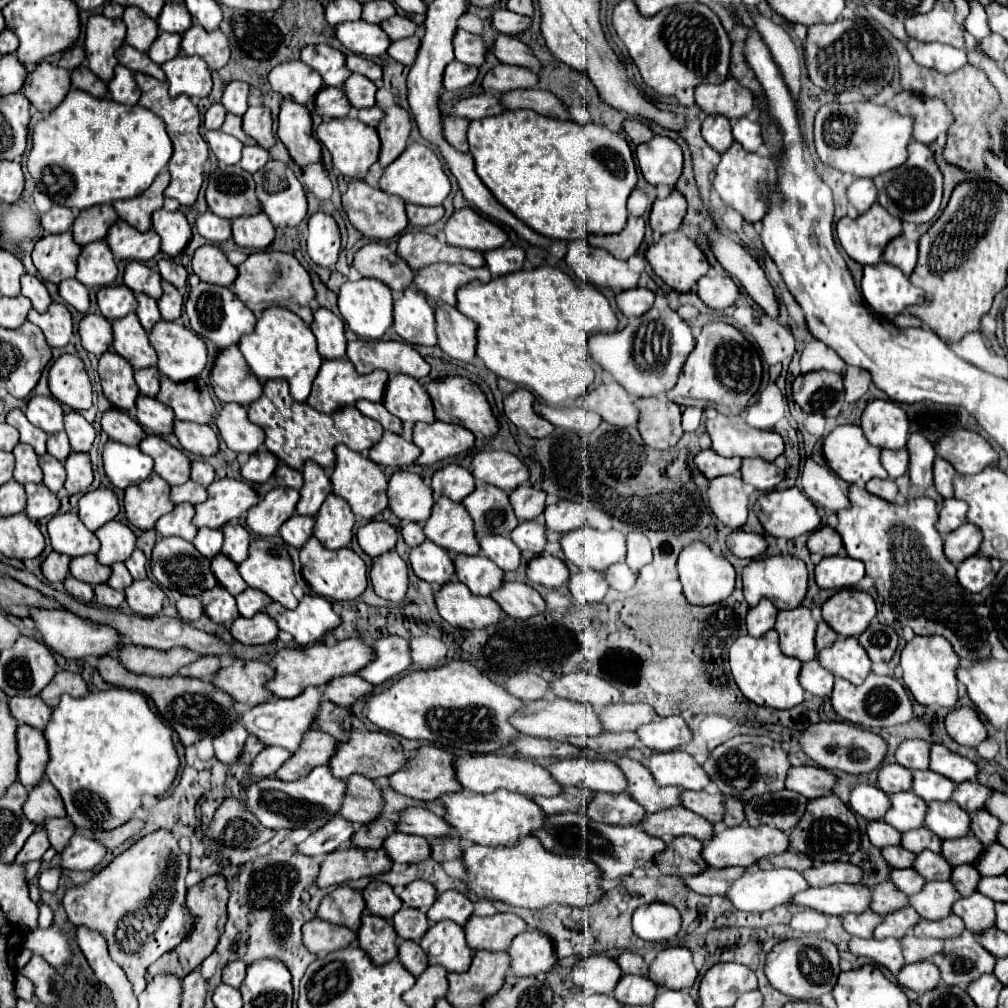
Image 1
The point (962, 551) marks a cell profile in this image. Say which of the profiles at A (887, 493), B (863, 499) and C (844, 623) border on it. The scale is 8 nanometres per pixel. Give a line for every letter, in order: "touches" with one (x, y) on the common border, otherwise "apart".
A: apart
B: touches (945, 554)
C: apart

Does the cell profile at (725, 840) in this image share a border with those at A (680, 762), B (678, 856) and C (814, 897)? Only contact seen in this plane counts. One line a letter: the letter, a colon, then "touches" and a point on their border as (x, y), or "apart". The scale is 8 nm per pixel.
A: apart
B: touches (701, 855)
C: apart

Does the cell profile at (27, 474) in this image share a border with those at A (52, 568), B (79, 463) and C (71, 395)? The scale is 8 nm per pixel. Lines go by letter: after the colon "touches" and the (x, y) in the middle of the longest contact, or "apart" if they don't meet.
A: apart
B: apart
C: apart

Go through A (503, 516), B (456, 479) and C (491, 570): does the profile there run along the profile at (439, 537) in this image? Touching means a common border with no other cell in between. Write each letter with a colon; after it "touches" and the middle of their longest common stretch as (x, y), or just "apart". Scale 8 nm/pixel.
A: touches (471, 519)
B: touches (449, 499)
C: touches (466, 554)

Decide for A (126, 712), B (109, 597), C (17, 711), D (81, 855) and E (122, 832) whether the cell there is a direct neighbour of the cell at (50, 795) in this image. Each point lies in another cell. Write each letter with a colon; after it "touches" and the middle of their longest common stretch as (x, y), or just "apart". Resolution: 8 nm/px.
A: touches (57, 792)
B: apart
C: apart
D: apart
E: apart

